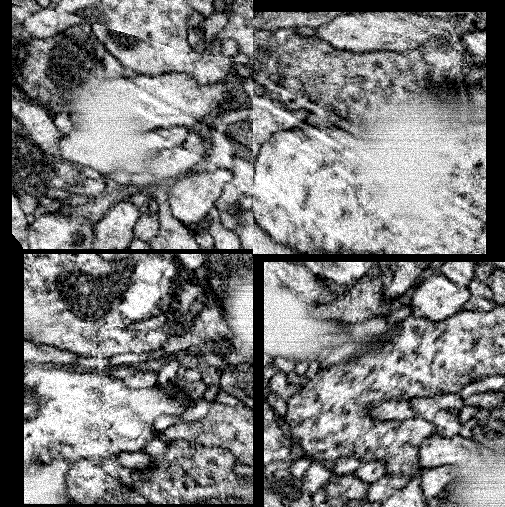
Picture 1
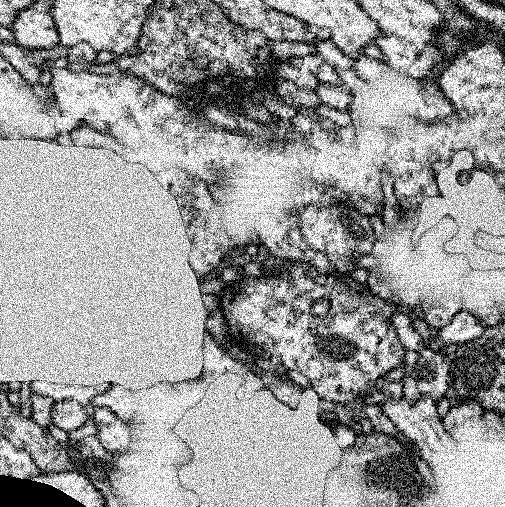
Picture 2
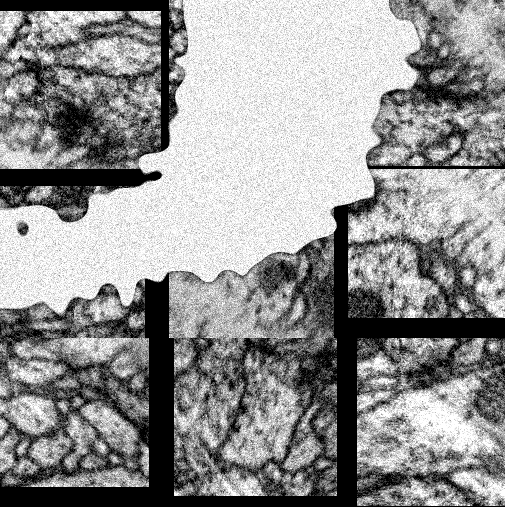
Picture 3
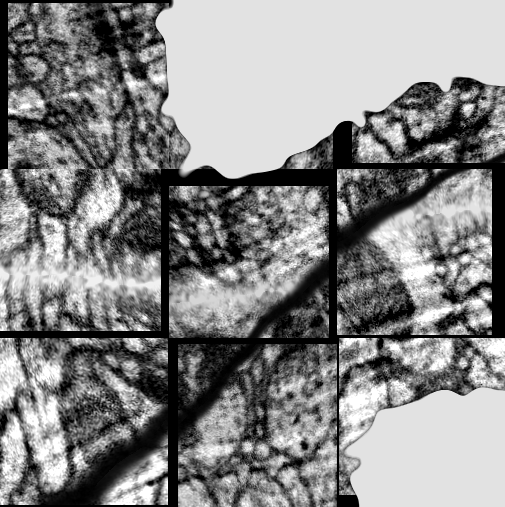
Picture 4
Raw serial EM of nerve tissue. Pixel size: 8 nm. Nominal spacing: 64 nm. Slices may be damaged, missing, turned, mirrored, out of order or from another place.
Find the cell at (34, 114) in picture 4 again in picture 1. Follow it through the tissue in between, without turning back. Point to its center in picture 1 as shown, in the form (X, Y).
(435, 297)

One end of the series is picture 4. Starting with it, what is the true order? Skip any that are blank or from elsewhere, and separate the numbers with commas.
4, 2, 3, 1

